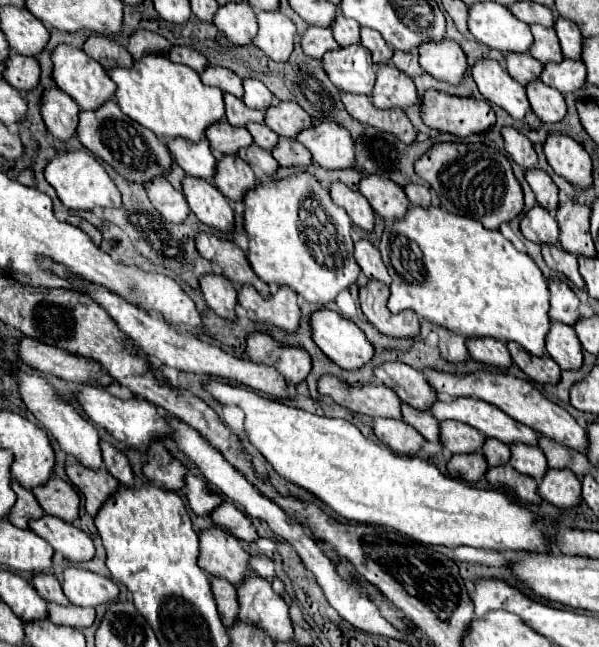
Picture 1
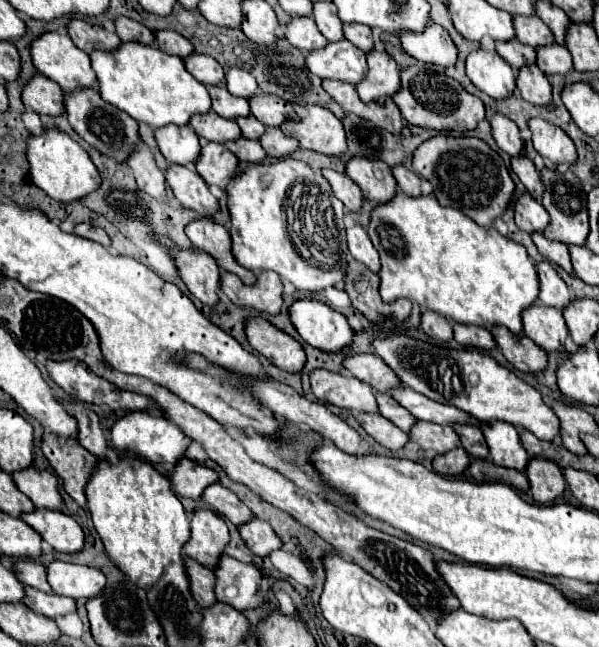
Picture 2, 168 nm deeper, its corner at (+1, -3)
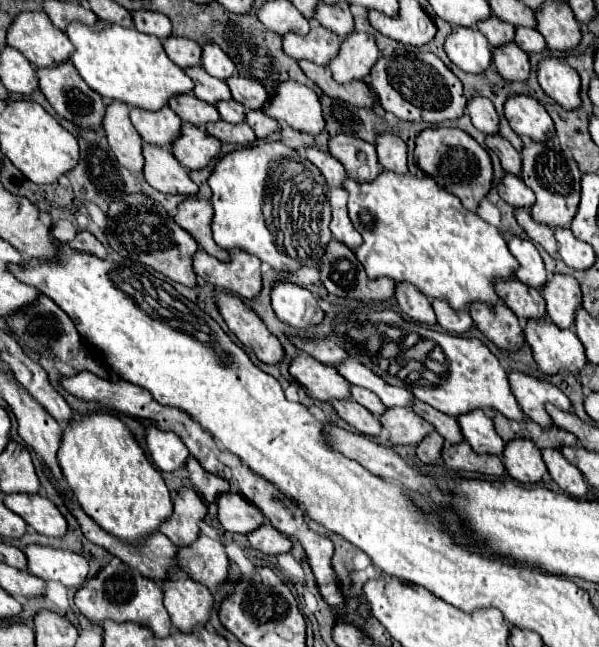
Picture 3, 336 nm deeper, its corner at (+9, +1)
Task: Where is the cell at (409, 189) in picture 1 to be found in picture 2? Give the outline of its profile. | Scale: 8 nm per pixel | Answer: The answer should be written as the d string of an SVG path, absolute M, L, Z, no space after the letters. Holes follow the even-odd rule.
M400 165L394 167L392 173L394 173L394 177L398 181L398 189L402 193L408 193L410 197L420 197L422 195L420 193L420 177L416 173L412 173L412 171L408 171L406 167L400 167Z

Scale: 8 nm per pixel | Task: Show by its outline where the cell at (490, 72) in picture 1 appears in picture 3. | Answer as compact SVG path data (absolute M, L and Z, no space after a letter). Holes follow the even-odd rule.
M454 27L444 41L448 59L468 73L482 73L492 65L492 51L476 27Z

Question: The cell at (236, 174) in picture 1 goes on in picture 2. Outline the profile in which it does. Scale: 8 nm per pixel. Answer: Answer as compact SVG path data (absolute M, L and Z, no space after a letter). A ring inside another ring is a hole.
M220 143L202 145L200 159L196 161L196 171L208 185L218 185L226 189L230 181L238 175L238 159Z

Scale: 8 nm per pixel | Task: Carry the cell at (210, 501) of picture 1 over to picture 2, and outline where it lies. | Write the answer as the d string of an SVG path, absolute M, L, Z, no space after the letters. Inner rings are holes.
M212 483L202 493L202 499L224 519L234 523L236 527L246 523L250 519L250 509L228 489L224 489L220 483Z

